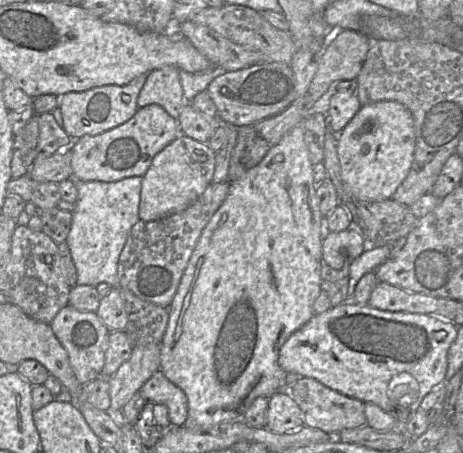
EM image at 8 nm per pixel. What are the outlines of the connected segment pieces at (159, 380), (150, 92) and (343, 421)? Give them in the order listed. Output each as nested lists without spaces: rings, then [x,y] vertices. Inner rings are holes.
[[[160,369],[143,384],[139,393],[147,402],[165,405],[171,425],[183,426],[188,416],[187,396],[182,389],[169,381]]]
[[[171,65],[149,72],[137,99],[139,108],[158,104],[176,120],[185,102],[179,69]]]
[[[291,377],[288,391],[302,411],[304,426],[337,435],[344,429],[360,428],[367,423],[365,403],[335,391],[309,377]]]

